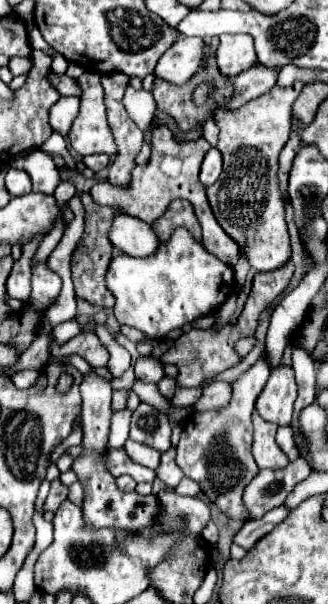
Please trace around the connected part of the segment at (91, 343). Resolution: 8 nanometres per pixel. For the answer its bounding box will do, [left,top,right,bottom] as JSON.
[49,330,109,366]

